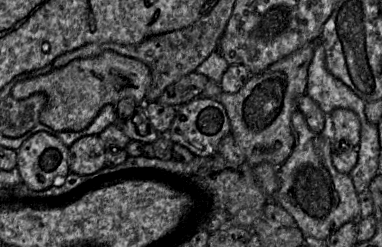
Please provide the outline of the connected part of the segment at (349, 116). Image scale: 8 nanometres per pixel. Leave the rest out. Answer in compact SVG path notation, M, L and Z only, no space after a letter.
M336 108L330 115L331 128L329 139L331 149L343 152L350 149L357 150L360 141L360 122L358 116L349 109Z

